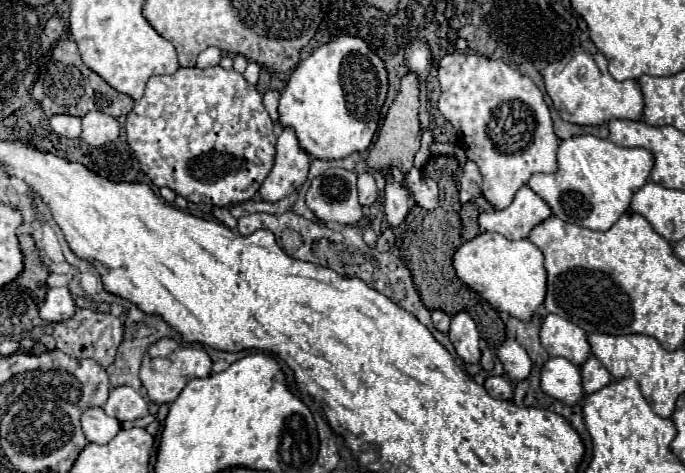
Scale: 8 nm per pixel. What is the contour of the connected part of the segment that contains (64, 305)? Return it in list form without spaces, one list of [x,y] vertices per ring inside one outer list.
[[[68,287],[60,289],[50,289],[46,295],[46,301],[40,307],[40,317],[46,321],[68,321],[76,313],[76,303]]]

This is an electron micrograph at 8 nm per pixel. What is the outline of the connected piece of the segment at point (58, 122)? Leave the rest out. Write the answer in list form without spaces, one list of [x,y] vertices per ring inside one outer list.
[[[54,115],[50,119],[50,127],[56,135],[66,137],[66,139],[78,139],[82,129],[80,129],[80,119],[72,115]]]

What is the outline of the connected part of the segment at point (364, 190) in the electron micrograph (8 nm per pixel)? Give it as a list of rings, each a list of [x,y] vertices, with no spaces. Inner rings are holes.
[[[360,173],[358,175],[358,195],[360,195],[360,205],[372,205],[378,197],[376,181],[370,173]]]

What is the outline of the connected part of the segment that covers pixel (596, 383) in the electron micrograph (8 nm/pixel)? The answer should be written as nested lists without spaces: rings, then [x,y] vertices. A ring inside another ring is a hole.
[[[590,357],[582,367],[582,385],[584,385],[584,393],[590,395],[590,393],[596,393],[600,391],[604,385],[610,385],[612,383],[612,375],[606,371],[606,367],[596,359],[596,357]]]

